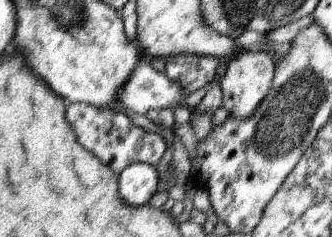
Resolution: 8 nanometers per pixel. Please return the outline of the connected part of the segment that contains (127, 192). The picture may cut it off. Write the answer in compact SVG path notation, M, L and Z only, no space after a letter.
M133 163L118 175L118 192L121 199L130 206L148 204L157 192L157 186L156 167L148 164Z

